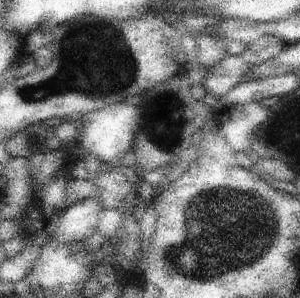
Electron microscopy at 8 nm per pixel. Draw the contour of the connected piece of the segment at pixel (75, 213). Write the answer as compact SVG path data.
M86 198L80 201L74 202L67 210L65 214L61 216L59 220L59 226L52 231L51 240L54 237L57 243L65 242L82 242L85 238L93 236L97 231L97 218L99 213L104 209L104 205L99 201L98 198Z

